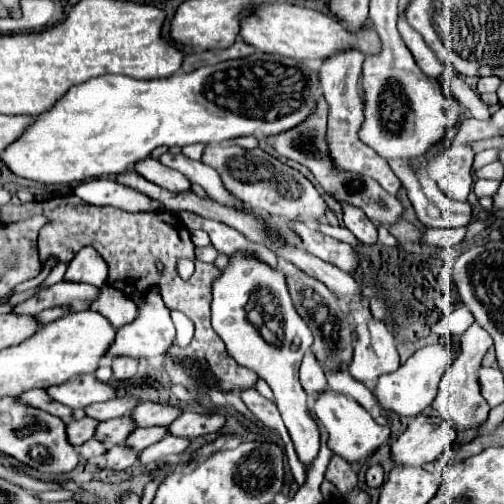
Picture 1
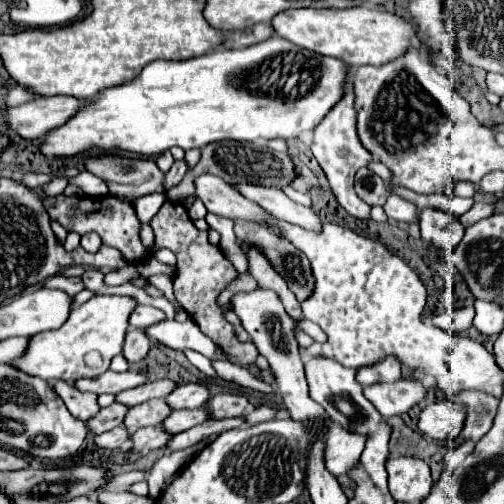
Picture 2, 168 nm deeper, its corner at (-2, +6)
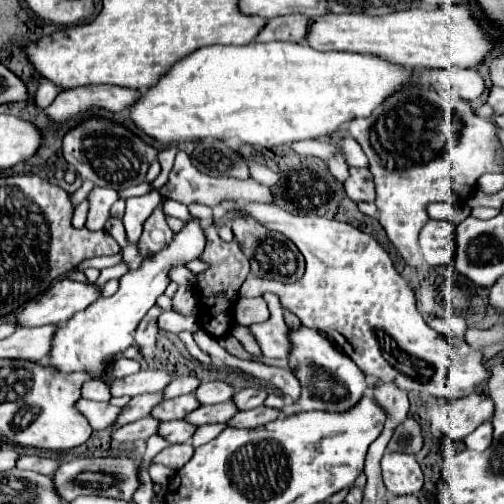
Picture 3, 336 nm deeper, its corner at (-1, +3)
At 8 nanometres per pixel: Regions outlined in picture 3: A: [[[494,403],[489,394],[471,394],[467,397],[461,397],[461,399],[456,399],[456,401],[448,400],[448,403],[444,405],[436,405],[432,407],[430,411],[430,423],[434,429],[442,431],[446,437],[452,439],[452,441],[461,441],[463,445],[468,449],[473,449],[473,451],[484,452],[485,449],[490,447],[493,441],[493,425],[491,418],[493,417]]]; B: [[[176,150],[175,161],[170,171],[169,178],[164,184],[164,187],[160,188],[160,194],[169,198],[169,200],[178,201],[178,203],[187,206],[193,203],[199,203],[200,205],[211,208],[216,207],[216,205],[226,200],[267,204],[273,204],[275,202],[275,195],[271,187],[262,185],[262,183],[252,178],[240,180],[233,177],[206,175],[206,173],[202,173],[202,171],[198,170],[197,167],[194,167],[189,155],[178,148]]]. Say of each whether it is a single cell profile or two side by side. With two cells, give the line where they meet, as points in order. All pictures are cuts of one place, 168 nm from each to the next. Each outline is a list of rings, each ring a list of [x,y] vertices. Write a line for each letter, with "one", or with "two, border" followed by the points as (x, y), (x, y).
A: two, border (490, 418), (483, 421), (462, 442)
B: one

